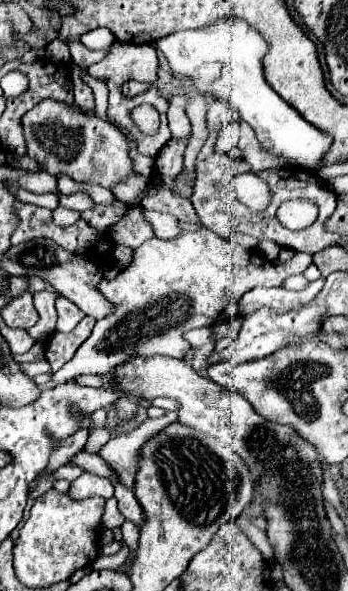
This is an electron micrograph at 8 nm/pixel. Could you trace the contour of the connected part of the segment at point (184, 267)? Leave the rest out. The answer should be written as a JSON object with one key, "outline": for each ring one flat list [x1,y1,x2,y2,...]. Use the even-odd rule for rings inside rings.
{"outline":[[205,227,197,233,183,233,181,237,173,241,164,241,154,237,147,240,135,253,133,261,125,269,123,275,117,275,115,279,101,279,99,291,101,295,113,305,113,313,105,319,99,319,93,327,93,333,89,339,77,349,73,359,57,373,51,373,51,379,43,385,37,385,37,389,47,391,53,389,65,381,71,381,77,375,105,375,113,367,123,365,123,361,129,361,129,357,153,357,153,355,167,355,175,359,183,359,189,351,189,343,183,339,183,333,199,327,209,327,217,321,221,321,223,313,233,305,239,303,243,293,247,293,253,287,281,287,283,281,291,275,303,273,313,263,313,255,309,253,295,253,289,261,267,261,259,257,259,265,253,263,251,253,245,247,231,245,229,241,221,239,217,233,207,231]]}

